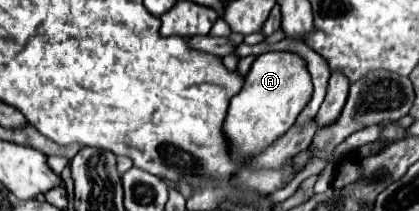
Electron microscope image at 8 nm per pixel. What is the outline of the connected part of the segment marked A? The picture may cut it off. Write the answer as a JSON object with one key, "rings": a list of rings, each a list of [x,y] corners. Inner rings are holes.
{"rings":[[[269,51],[259,55],[245,77],[243,89],[231,99],[229,113],[223,125],[233,159],[247,161],[269,147],[295,123],[297,115],[303,111],[311,95],[313,83],[303,57],[291,51]]]}

